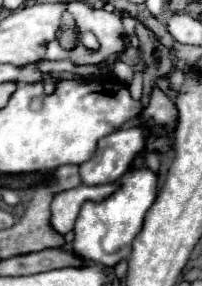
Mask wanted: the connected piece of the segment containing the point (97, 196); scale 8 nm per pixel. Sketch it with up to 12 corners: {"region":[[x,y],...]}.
{"region":[[118,182],[70,188],[54,196],[50,224],[68,234],[86,200],[102,202]]}

